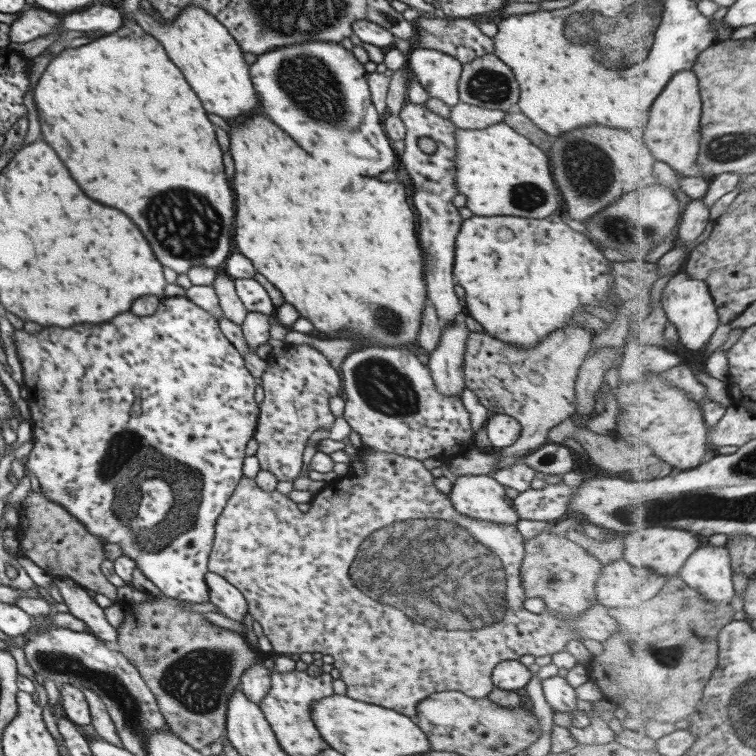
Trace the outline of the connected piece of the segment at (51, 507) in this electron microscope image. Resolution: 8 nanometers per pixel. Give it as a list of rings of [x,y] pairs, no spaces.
[[[27,492],[20,503],[18,524],[16,525],[18,550],[45,572],[53,577],[66,577],[77,585],[101,594],[110,601],[116,602],[115,588],[100,571],[104,561],[103,543],[97,536],[89,534],[81,522],[77,522],[72,514],[63,510],[59,504],[43,498],[40,492]]]

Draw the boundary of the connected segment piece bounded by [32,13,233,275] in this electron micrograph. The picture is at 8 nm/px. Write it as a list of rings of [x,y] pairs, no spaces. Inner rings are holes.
[[[121,13],[121,26],[107,36],[98,36],[99,40],[89,40],[89,44],[79,46],[79,48],[63,49],[55,58],[47,64],[41,73],[37,84],[34,86],[32,99],[39,116],[39,124],[41,124],[41,136],[43,140],[47,140],[47,144],[57,152],[57,156],[61,158],[61,162],[67,166],[67,170],[71,172],[71,178],[75,178],[75,182],[79,184],[79,188],[93,200],[117,208],[121,212],[125,212],[131,222],[137,224],[137,228],[141,230],[143,238],[149,242],[155,258],[161,262],[161,266],[167,266],[174,270],[176,274],[183,274],[192,266],[204,266],[212,269],[222,267],[225,259],[230,255],[229,246],[231,246],[231,216],[233,216],[233,194],[227,186],[225,174],[223,174],[223,166],[221,166],[221,150],[215,142],[215,134],[211,124],[207,122],[207,116],[199,104],[199,100],[195,98],[193,90],[187,86],[187,82],[183,80],[181,72],[171,64],[171,60],[165,56],[163,48],[159,46],[156,38],[150,34],[143,32],[143,29],[135,23],[135,20],[129,14]]]

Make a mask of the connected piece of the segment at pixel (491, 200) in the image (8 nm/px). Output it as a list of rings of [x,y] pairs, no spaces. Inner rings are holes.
[[[497,122],[484,129],[456,128],[455,186],[467,198],[467,208],[475,216],[517,216],[545,218],[559,206],[559,194],[549,172],[547,156],[513,132],[507,123]],[[525,192],[525,196],[523,196]]]

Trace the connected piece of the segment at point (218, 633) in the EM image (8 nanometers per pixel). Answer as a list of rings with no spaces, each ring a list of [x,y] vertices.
[[[163,594],[141,604],[119,604],[123,610],[123,622],[116,628],[116,643],[118,651],[138,670],[145,686],[153,694],[168,730],[198,751],[203,746],[222,741],[228,698],[238,688],[240,676],[247,667],[262,656],[247,642],[244,634],[215,626],[201,613],[177,608],[181,604]]]

